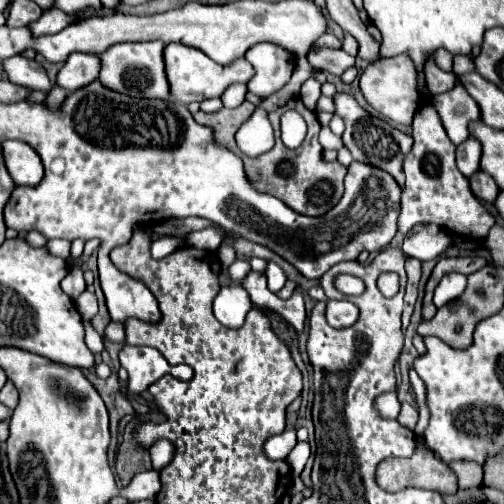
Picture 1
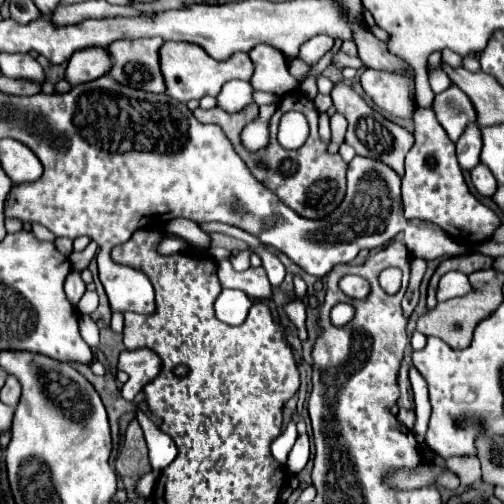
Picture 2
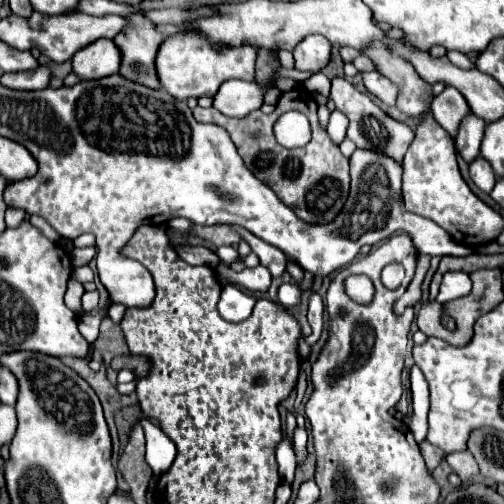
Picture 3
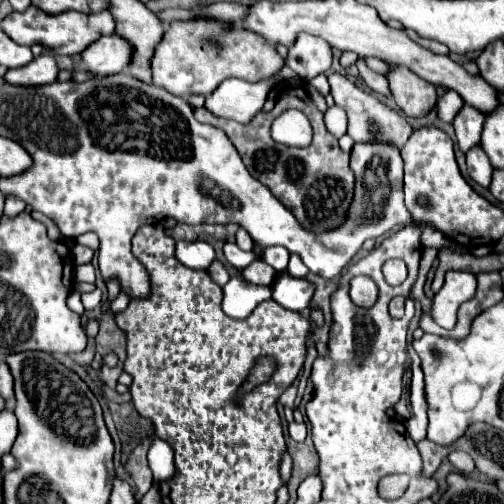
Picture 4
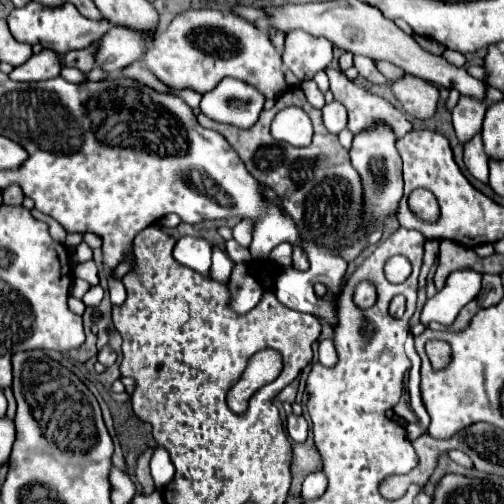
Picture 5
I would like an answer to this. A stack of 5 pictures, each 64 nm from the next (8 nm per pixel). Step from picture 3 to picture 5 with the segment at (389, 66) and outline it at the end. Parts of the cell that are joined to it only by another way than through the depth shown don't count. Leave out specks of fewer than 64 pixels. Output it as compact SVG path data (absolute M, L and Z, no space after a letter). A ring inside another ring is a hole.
M404 76L394 82L394 94L402 102L404 110L414 118L432 118L438 108L438 88L432 82L420 80L416 76Z

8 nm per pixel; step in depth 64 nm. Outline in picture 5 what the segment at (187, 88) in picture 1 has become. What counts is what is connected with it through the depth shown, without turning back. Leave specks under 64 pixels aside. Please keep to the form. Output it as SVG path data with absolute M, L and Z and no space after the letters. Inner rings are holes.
M188 10L178 14L164 30L156 32L144 54L144 64L166 86L194 88L200 94L212 90L226 76L248 82L272 100L288 90L282 58L272 46L268 32L228 10Z

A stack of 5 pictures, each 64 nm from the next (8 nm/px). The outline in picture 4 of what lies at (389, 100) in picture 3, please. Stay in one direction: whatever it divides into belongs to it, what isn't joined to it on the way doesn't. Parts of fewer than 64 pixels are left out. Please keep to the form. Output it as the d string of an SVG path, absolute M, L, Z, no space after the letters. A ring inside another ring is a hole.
M362 58L356 62L356 66L358 66L360 76L364 78L364 82L366 82L374 92L380 92L380 94L386 94L386 96L390 94L390 88L388 88L388 80L386 80L386 76L382 76L382 74L378 74L378 72L372 72L372 70L364 64Z

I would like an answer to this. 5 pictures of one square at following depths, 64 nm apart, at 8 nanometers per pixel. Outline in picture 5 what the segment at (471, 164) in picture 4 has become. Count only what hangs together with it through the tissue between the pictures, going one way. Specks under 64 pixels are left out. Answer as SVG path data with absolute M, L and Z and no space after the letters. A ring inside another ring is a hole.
M480 134L472 136L472 140L468 140L468 144L464 144L464 164L474 178L488 184L488 156L482 148Z

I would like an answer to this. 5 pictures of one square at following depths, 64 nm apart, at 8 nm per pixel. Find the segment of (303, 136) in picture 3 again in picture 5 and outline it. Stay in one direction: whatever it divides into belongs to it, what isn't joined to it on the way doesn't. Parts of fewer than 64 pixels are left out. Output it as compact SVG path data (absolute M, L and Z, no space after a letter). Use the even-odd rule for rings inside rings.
M288 106L272 120L272 136L292 146L306 146L312 140L312 122L298 106Z

